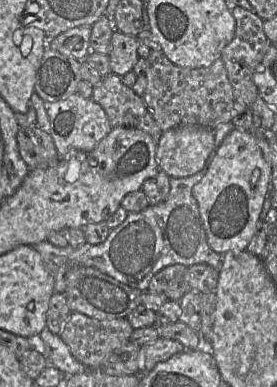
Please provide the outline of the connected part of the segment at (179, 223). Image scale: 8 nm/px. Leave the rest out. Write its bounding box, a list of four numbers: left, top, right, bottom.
[31,122,236,292]

